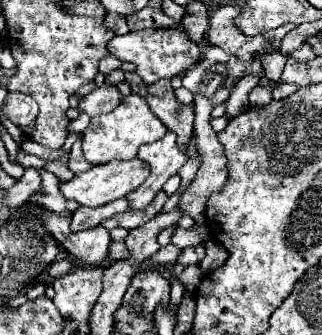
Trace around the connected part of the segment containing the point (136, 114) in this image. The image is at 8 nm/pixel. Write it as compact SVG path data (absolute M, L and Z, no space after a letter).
M132 93L132 95L124 97L122 103L114 111L98 115L90 121L88 129L82 135L84 157L94 165L108 163L112 159L134 159L138 155L140 145L152 143L152 141L164 137L166 131L168 129L164 127L164 123L160 123L160 119L156 119L156 115L152 115L146 99Z

